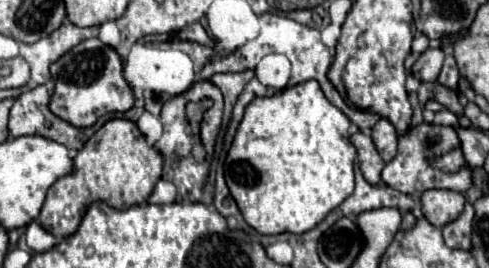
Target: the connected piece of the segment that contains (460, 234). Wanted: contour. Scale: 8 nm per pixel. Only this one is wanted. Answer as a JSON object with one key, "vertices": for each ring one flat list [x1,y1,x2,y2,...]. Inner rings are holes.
{"vertices":[[467,202,465,210,457,220,443,228,443,238,449,248,469,250,471,248,471,222,473,222,473,206]]}

